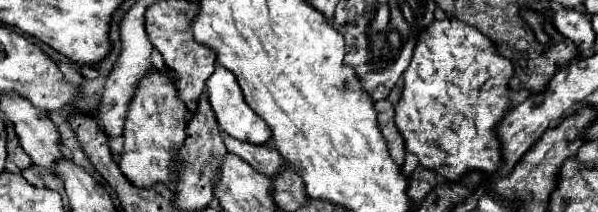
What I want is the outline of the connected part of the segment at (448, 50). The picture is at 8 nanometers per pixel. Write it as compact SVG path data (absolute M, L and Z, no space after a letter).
M458 18L434 20L422 30L410 66L402 76L402 98L396 104L396 126L404 136L406 148L418 156L424 168L430 168L450 182L458 182L470 170L496 172L502 164L500 144L494 128L508 110L508 80L514 74L512 62L496 52L496 46L472 26L458 22Z

